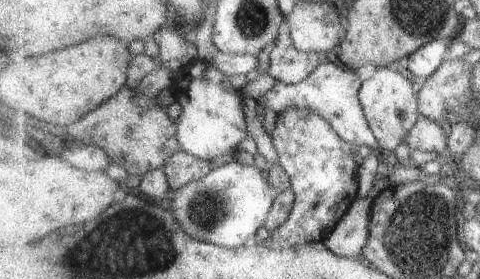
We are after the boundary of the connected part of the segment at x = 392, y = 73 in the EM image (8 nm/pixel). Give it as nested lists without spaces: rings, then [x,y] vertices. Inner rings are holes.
[[[394,66],[380,67],[370,79],[364,81],[359,92],[359,101],[380,148],[394,153],[396,147],[404,141],[404,135],[418,121],[419,104],[410,76]]]

